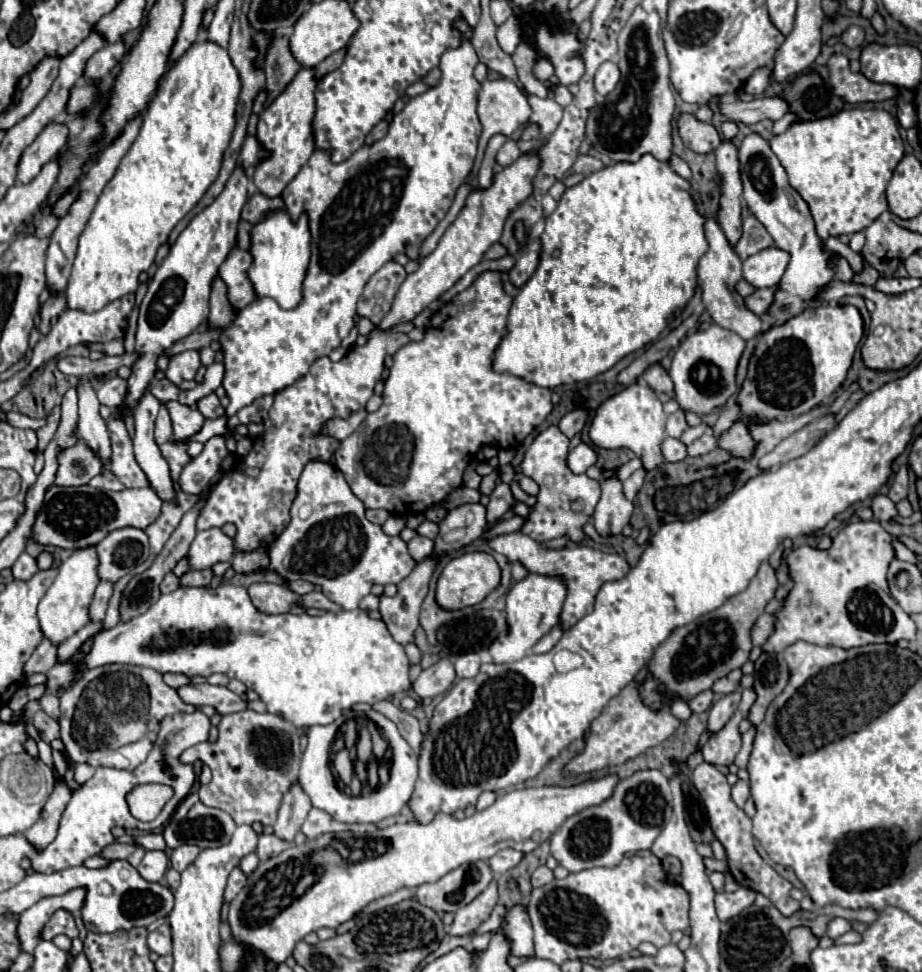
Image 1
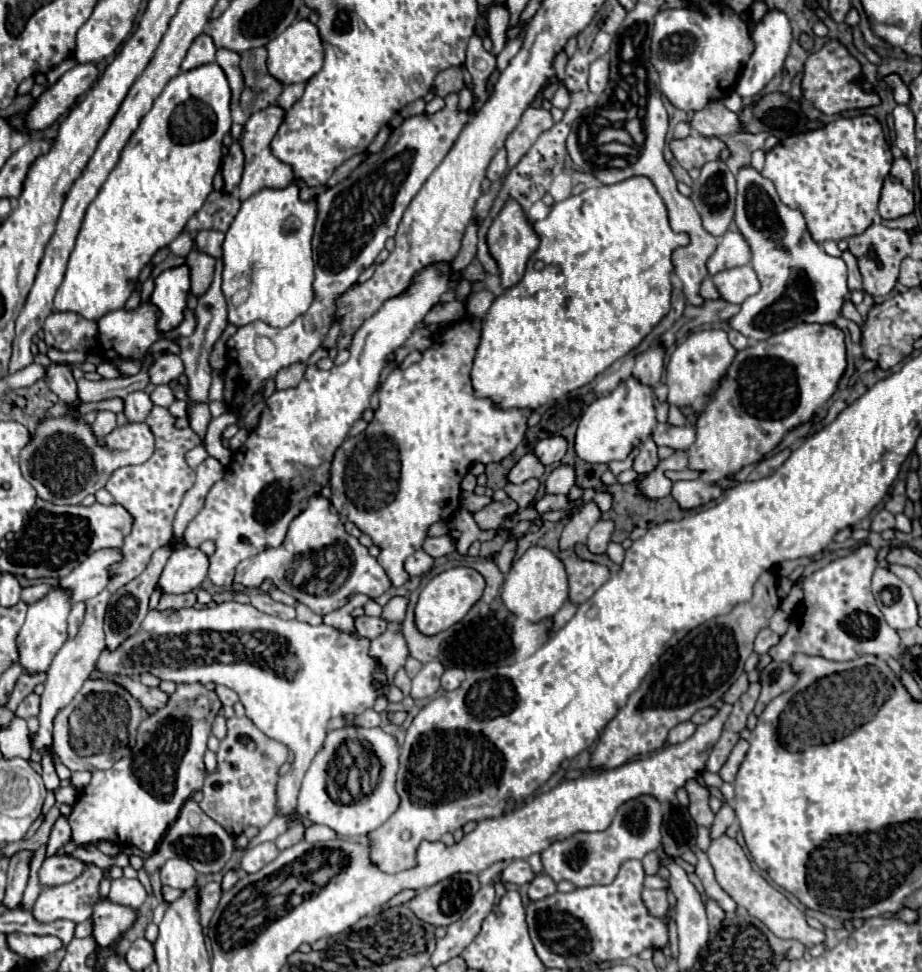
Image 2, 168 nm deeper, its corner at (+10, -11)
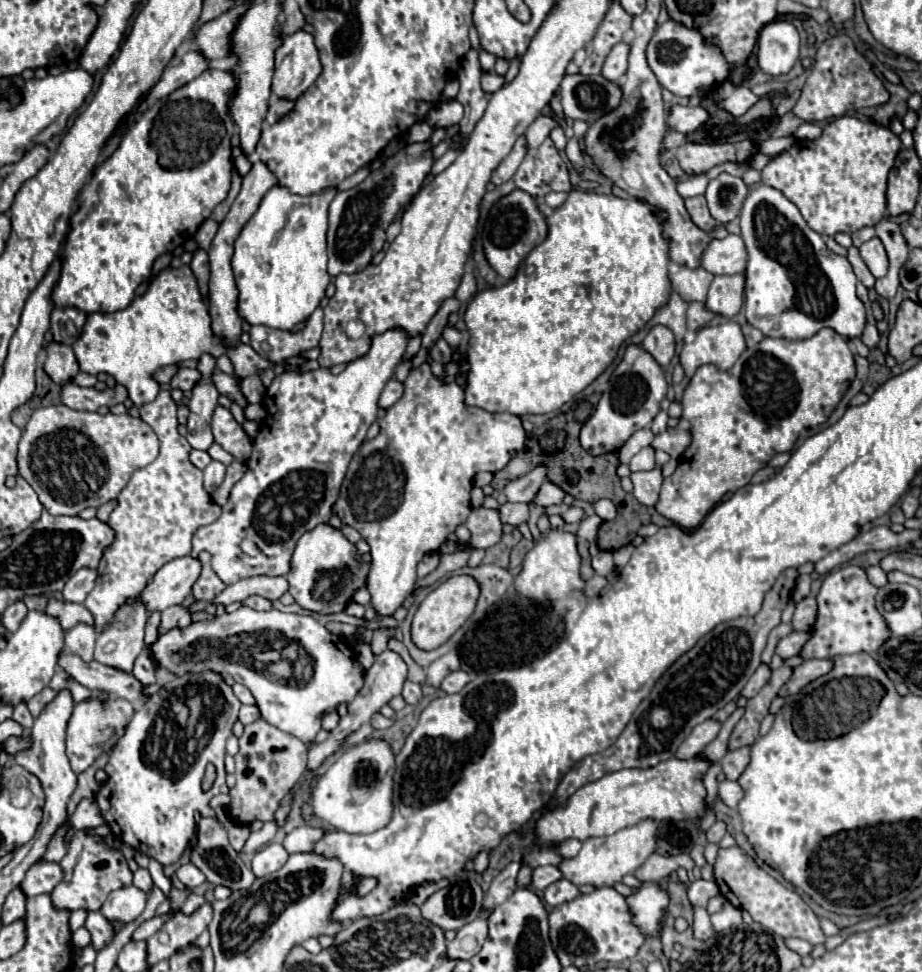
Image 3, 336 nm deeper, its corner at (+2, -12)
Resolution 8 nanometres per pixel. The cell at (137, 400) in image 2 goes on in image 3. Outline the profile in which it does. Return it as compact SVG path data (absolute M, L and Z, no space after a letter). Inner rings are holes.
M188 265L164 269L150 283L146 295L136 297L126 309L116 313L92 313L84 325L80 339L72 345L80 371L90 375L108 373L126 385L136 407L156 399L160 387L152 379L152 371L162 365L174 365L186 359L198 359L202 353L219 358L227 352L224 343L212 333L208 305L198 291L196 279Z

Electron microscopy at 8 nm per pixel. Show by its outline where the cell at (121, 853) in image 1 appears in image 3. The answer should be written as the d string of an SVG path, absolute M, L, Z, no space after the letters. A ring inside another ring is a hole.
M42 861L28 869L20 887L28 897L32 897L32 895L50 893L62 879L64 879L64 869L60 869L58 863Z

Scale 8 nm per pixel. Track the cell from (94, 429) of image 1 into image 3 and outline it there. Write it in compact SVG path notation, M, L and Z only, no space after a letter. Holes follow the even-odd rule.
M50 343L46 347L46 361L44 361L44 371L50 375L50 379L64 387L70 385L74 375L78 375L78 365L72 349L68 345L60 343Z

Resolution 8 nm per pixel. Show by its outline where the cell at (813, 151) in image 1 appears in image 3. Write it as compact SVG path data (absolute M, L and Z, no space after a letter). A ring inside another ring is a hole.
M840 117L830 121L818 139L796 139L790 149L776 155L762 169L762 183L782 191L802 213L806 223L820 235L834 237L836 233L854 233L862 227L872 227L886 217L886 181L902 143L888 127L856 117Z

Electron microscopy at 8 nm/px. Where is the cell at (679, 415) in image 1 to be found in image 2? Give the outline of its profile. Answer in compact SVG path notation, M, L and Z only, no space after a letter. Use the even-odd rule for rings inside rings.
M656 424L652 438L658 446L668 446L674 450L686 450L696 440L696 430L692 426Z

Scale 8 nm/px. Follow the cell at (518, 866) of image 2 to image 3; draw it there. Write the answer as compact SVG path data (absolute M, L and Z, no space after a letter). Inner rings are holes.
M546 865L546 867L536 867L532 871L532 889L546 889L550 883L562 879L562 873L554 867L554 865Z

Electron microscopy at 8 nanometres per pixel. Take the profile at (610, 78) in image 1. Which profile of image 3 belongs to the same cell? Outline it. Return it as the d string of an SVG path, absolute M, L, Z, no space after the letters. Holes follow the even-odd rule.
M618 43L604 61L602 77L608 81L620 81L628 67L628 43Z

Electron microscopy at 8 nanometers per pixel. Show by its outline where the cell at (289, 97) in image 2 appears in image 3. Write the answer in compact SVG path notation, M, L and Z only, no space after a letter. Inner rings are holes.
M274 97L270 101L270 109L268 109L268 115L266 115L266 121L272 125L276 121L280 121L280 117L284 117L288 111L292 111L296 105L296 101L288 101L288 99L282 99L282 97Z

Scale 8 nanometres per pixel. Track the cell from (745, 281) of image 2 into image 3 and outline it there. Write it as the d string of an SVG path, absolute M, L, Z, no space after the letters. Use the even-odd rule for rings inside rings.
M744 273L716 275L708 291L706 307L718 315L734 317L744 303L744 281Z

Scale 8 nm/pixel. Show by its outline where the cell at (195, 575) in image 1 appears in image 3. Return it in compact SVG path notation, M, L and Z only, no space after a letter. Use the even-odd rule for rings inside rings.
M174 605L162 611L162 623L160 623L160 633L174 629L174 627L186 627L190 623L190 611L184 605Z

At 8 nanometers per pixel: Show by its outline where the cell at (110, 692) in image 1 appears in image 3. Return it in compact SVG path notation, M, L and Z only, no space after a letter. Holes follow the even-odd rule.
M92 695L90 699L76 703L72 717L68 721L68 729L66 729L66 755L76 775L84 773L88 767L92 767L92 763L100 755L116 747L120 731L128 727L128 721L132 721L132 713L134 709L130 701L116 699L116 697L110 697L108 701L100 701L98 695ZM94 729L100 729L100 731L94 733Z

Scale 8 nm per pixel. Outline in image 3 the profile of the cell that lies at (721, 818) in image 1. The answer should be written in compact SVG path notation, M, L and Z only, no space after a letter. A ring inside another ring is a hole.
M730 847L730 849L718 849L718 859L714 865L714 875L716 883L722 891L722 895L738 909L746 909L754 921L764 925L766 929L774 931L776 935L788 939L788 937L798 937L806 939L812 945L824 943L826 935L822 933L818 925L818 917L814 911L802 901L798 893L792 889L784 887L778 883L774 877L770 877L766 871L762 871L752 857L746 855L744 849L740 847Z

